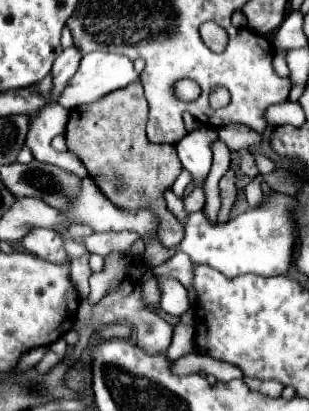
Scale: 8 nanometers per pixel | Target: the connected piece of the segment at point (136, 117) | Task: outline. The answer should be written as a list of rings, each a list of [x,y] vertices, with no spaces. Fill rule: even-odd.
[[[129,84],[127,88],[105,94],[89,106],[77,106],[69,114],[67,122],[67,146],[87,166],[93,182],[101,192],[119,208],[141,208],[151,206],[161,220],[159,238],[163,246],[177,246],[183,238],[183,226],[165,206],[165,192],[175,184],[183,166],[179,162],[175,145],[149,144],[145,136],[147,124],[147,100],[143,86]]]

